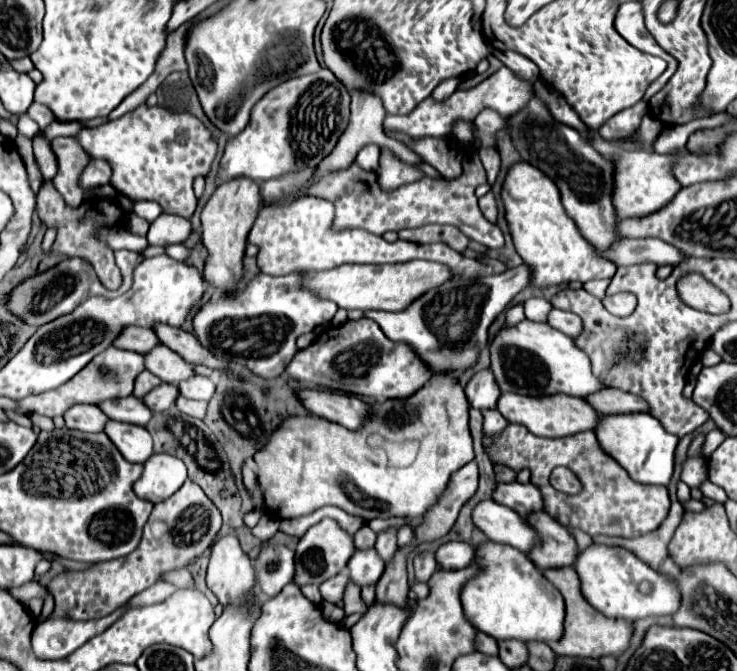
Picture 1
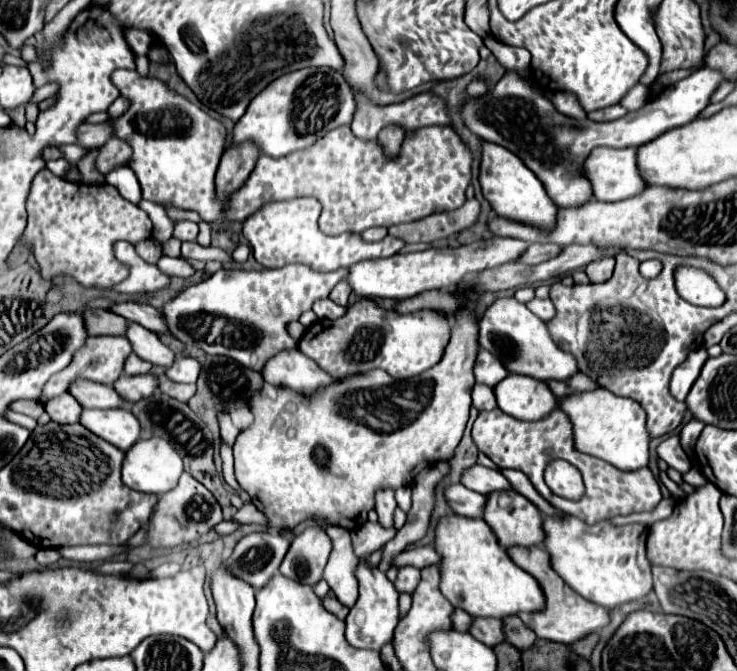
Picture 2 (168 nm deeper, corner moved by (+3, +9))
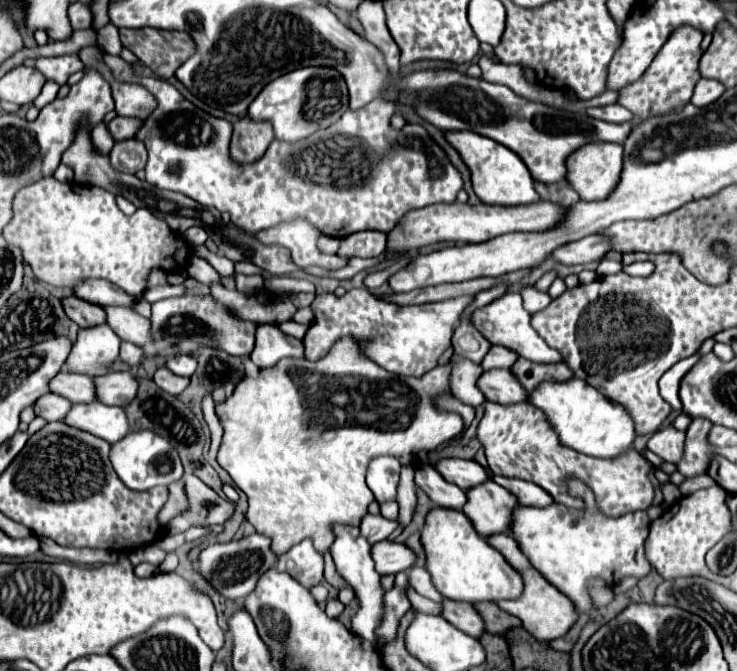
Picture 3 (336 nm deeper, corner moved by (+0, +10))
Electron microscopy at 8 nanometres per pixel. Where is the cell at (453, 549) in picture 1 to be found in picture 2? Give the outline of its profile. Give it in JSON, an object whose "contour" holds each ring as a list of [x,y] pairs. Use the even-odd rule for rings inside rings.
{"contour":[[[424,545],[424,547],[414,547],[414,549],[408,549],[404,551],[402,555],[398,555],[394,559],[394,565],[396,567],[404,567],[404,565],[414,565],[418,569],[422,567],[428,567],[428,565],[436,565],[440,563],[442,557],[438,551],[434,551],[434,545]]]}

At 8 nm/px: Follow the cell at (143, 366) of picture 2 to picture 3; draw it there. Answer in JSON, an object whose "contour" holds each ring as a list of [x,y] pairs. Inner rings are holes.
{"contour":[[[121,342],[121,354],[119,358],[131,366],[139,366],[141,358],[143,358],[143,350],[141,346],[135,346],[131,342]]]}

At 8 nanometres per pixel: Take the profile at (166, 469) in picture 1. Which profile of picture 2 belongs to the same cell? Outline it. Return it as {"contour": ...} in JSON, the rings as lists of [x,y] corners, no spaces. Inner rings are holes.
{"contour":[[[152,437],[152,439],[140,439],[138,443],[134,443],[134,447],[126,451],[126,459],[122,465],[122,481],[134,491],[162,495],[176,487],[182,471],[184,471],[182,459],[180,455],[176,455],[176,449],[172,449],[168,441]]]}

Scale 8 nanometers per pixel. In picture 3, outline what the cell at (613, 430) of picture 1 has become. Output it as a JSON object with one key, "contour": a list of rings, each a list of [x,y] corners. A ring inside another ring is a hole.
{"contour":[[[571,378],[571,382],[543,382],[531,390],[529,404],[537,406],[545,412],[551,428],[555,428],[561,444],[595,458],[617,458],[633,446],[635,428],[633,420],[625,412],[623,406],[609,402],[599,390],[589,386],[579,378]]]}

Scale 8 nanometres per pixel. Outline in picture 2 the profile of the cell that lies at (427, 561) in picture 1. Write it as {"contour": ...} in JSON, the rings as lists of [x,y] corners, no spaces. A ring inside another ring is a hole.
{"contour":[[[402,567],[400,573],[398,573],[398,579],[396,579],[396,589],[402,593],[402,591],[408,591],[412,593],[416,589],[420,581],[420,569],[418,567]]]}

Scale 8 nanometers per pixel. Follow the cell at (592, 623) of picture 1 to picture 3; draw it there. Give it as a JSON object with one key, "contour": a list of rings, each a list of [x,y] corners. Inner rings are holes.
{"contour":[[[495,534],[495,538],[487,538],[487,542],[491,542],[491,546],[495,546],[495,550],[499,550],[503,554],[503,558],[507,558],[507,562],[511,562],[511,566],[515,566],[515,570],[519,570],[519,574],[523,574],[523,598],[513,598],[507,602],[495,602],[501,610],[517,616],[523,624],[523,628],[535,636],[541,642],[549,642],[555,640],[559,636],[563,636],[573,622],[577,620],[577,612],[573,602],[563,596],[557,588],[553,588],[533,566],[531,562],[523,556],[523,552],[519,550],[517,542],[509,536],[509,534]]]}

